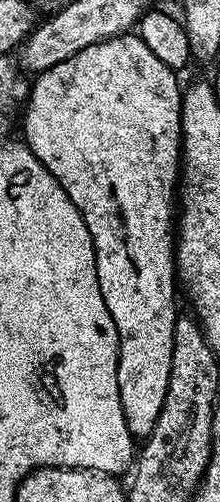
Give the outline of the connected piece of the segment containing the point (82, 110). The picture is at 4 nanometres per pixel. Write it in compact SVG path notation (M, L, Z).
M119 34L110 40L101 40L84 50L80 50L72 58L64 58L64 62L56 62L48 70L37 73L33 81L29 97L24 105L24 119L20 128L26 131L24 143L30 153L39 160L64 186L68 198L80 210L84 222L88 226L88 234L92 234L94 257L96 258L96 274L100 282L100 294L104 298L104 306L108 306L108 314L112 314L112 322L116 322L118 331L118 385L120 386L120 406L124 410L124 418L131 436L145 438L152 434L152 426L156 418L160 418L160 410L164 406L164 394L168 394L168 374L172 374L172 334L174 333L174 284L176 288L176 236L172 229L176 224L176 189L180 184L180 153L182 151L182 93L178 88L179 73L173 68L164 66L148 46L136 34Z

